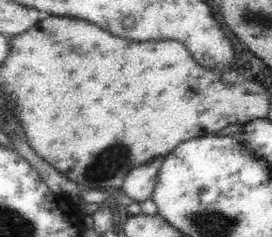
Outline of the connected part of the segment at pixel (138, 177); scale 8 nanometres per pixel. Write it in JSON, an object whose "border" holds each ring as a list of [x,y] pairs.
{"border":[[[164,156],[155,157],[148,163],[143,163],[140,167],[131,169],[126,174],[122,188],[132,201],[137,201],[140,204],[142,201],[151,198],[152,191],[157,184],[156,179],[162,159],[164,159]]]}

